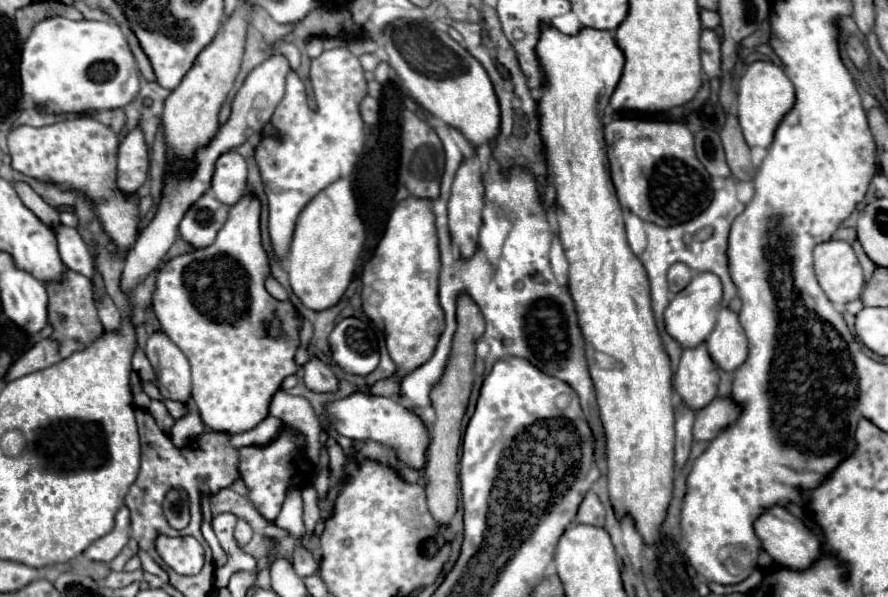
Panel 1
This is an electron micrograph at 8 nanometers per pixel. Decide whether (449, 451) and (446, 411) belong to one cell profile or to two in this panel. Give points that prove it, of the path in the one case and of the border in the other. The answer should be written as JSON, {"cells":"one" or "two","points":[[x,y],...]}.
{"cells":"one","points":[[440,431]]}

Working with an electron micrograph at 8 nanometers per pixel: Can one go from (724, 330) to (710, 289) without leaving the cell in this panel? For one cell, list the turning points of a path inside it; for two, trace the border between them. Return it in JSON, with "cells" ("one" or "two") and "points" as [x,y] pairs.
{"cells":"two","points":[[704,344],[704,342],[707,341],[707,337],[713,332],[713,329],[715,328],[717,322],[717,315],[721,307]]}

